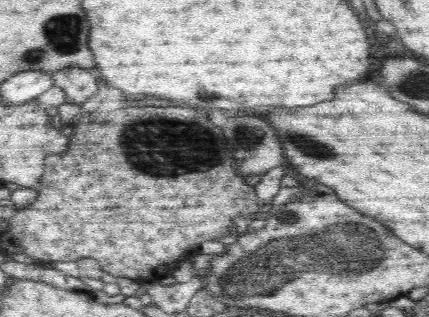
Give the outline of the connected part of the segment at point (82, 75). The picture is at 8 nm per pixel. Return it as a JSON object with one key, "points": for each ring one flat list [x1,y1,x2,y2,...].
{"points":[[72,66,55,71,52,83,65,91,69,103,80,106,98,91,98,78,89,70]]}

